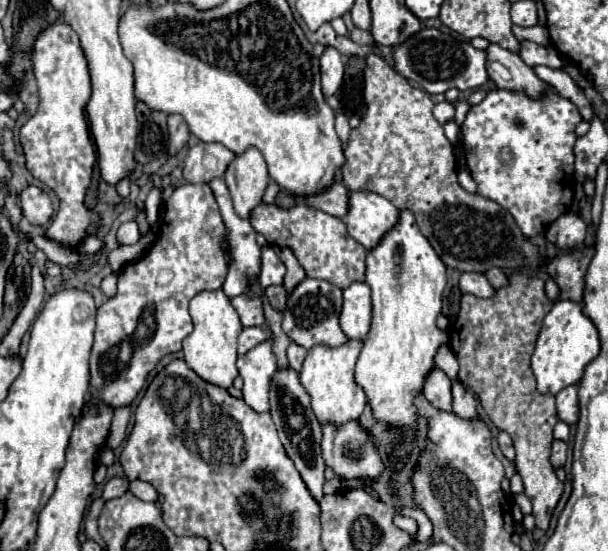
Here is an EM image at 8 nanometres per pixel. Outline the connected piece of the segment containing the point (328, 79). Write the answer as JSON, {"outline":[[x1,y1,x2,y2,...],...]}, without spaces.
{"outline":[[326,47,326,51,322,53,320,69,322,69,322,93,330,97,338,91,344,77,344,63,334,47]]}

